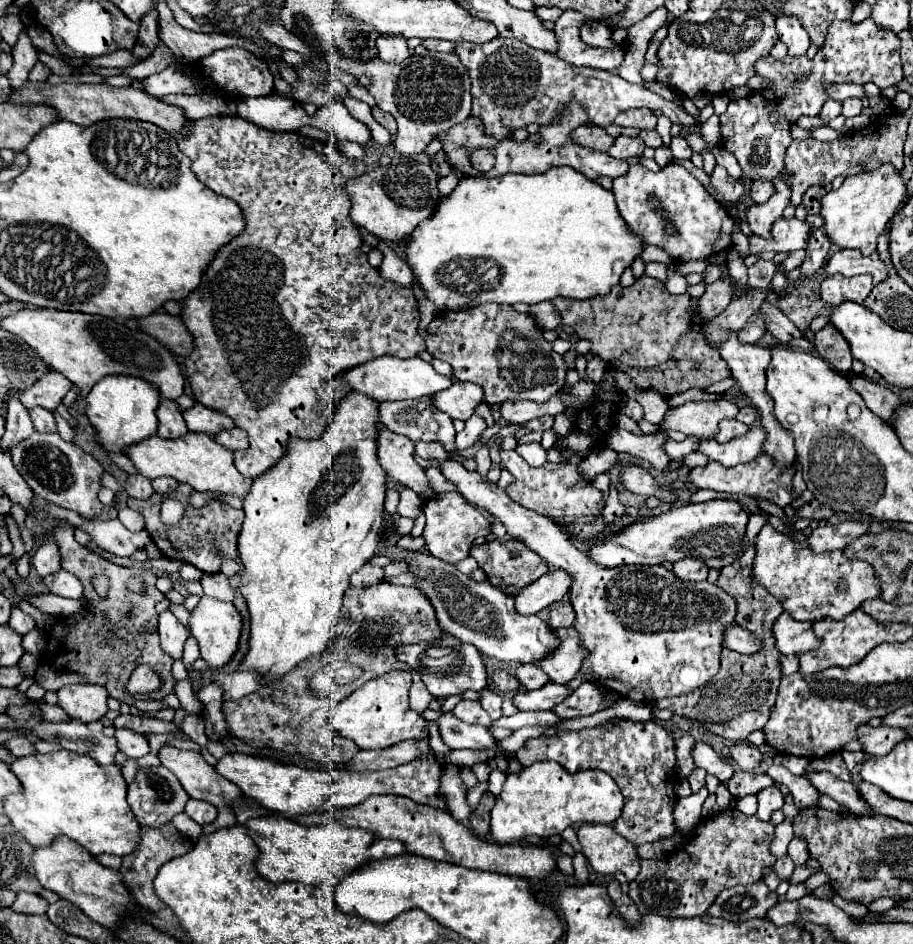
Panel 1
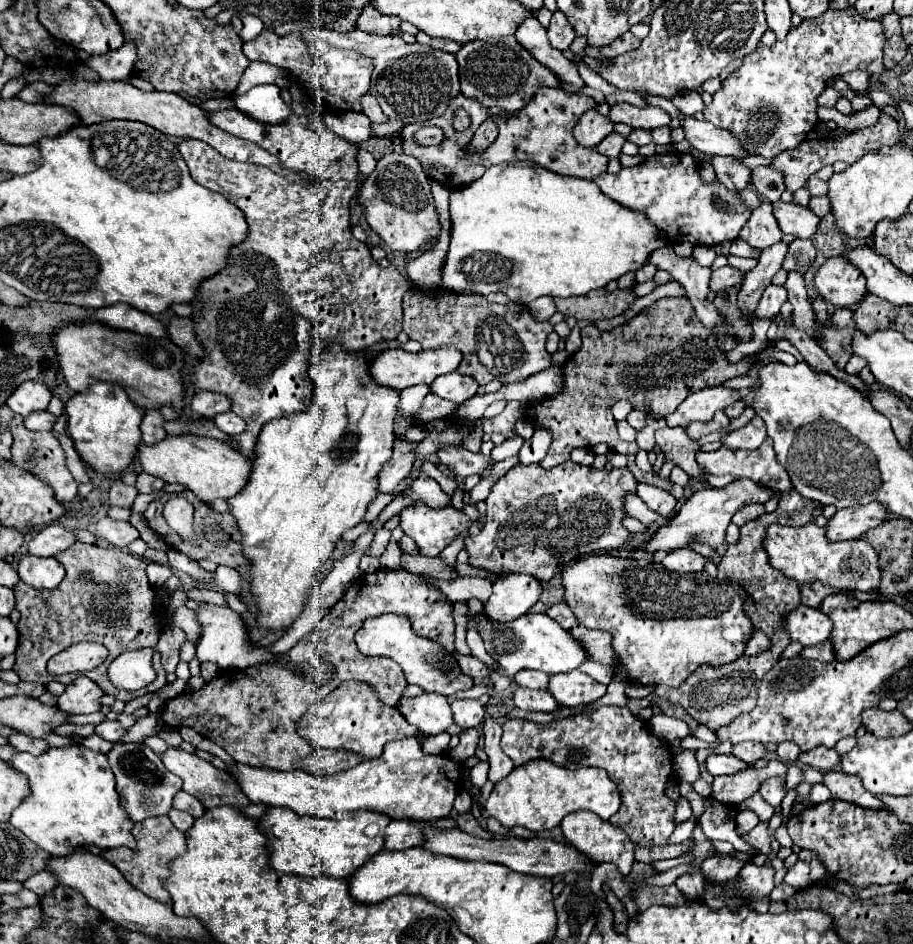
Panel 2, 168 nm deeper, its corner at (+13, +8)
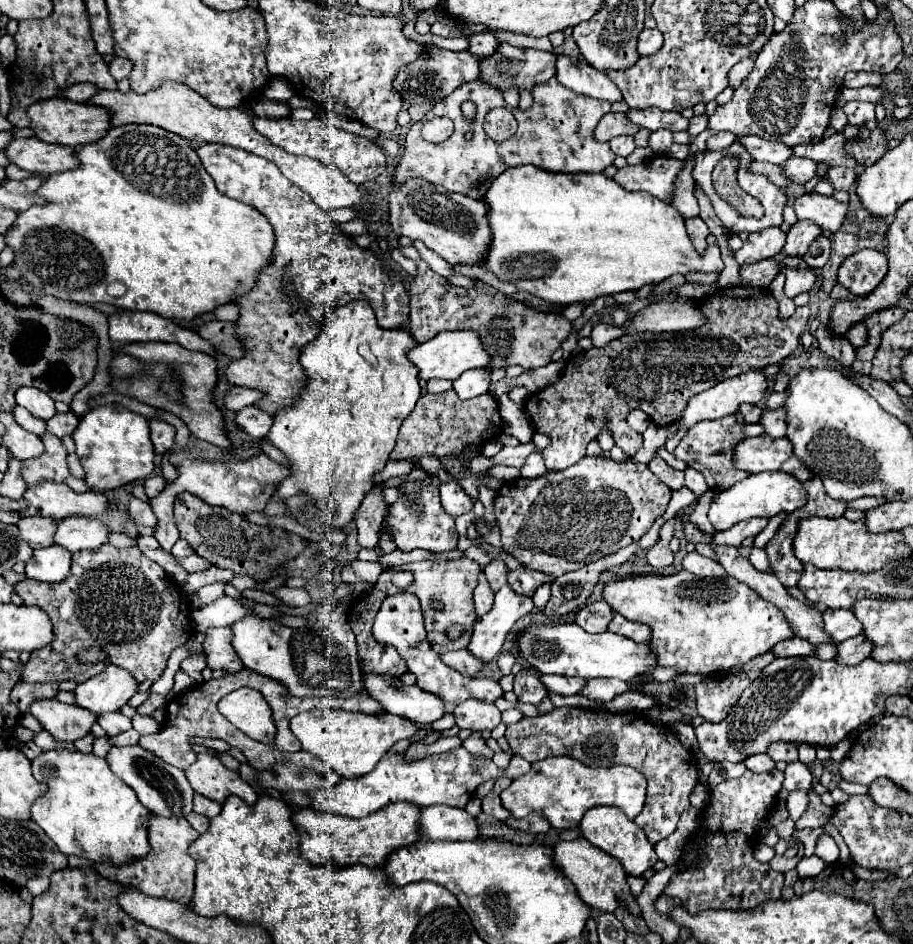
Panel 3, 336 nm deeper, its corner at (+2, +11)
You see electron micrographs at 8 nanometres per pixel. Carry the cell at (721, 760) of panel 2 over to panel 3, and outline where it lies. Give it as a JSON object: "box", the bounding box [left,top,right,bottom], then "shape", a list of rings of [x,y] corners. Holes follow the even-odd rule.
{"box":[744,753,774,773],"shape":[[[764,753],[746,757],[746,759],[744,759],[744,765],[746,765],[750,771],[754,771],[754,773],[764,773],[764,771],[774,769],[774,761],[770,761],[770,757],[764,755]]]}

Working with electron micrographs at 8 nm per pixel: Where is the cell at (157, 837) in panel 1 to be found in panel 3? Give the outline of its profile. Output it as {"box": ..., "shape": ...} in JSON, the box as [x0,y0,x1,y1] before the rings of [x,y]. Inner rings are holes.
{"box":[94,815,200,905],"shape":[[[150,815],[148,819],[148,841],[150,841],[150,853],[140,859],[132,859],[124,865],[112,865],[112,863],[96,863],[94,869],[110,879],[120,881],[124,885],[134,885],[146,895],[154,897],[166,897],[174,899],[178,903],[188,905],[192,901],[194,893],[194,859],[188,855],[188,845],[198,839],[200,833],[192,829],[192,825],[184,819],[162,819],[162,815]]]}

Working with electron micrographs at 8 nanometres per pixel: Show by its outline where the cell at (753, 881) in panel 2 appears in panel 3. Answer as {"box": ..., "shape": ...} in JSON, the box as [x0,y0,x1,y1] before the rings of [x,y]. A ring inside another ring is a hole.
{"box":[770,855,798,873],"shape":[[[784,855],[782,857],[774,857],[772,861],[770,861],[770,867],[774,869],[774,871],[778,871],[778,873],[786,873],[786,871],[790,871],[790,869],[794,869],[798,865],[798,857],[794,857],[794,859],[786,859]]]}

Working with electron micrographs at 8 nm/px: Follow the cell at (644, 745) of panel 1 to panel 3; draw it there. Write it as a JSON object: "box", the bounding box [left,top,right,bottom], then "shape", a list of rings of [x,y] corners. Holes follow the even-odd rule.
{"box":[506,707,698,845],"shape":[[[562,707],[548,715],[522,717],[518,723],[508,725],[506,739],[514,755],[520,755],[530,763],[552,755],[568,755],[588,767],[630,765],[640,771],[648,779],[648,793],[646,807],[640,811],[634,823],[646,833],[652,845],[674,833],[680,813],[690,807],[688,795],[698,783],[696,759],[692,759],[692,753],[682,747],[668,725],[654,723],[642,717],[642,713],[608,713],[594,709]]]}

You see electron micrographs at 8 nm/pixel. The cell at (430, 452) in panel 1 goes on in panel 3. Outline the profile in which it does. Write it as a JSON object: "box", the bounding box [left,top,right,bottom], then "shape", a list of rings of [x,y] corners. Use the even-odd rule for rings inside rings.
{"box":[356,483,386,547],"shape":[[[376,483],[374,489],[364,497],[360,509],[356,511],[356,527],[358,527],[358,543],[362,547],[378,545],[378,529],[386,515],[386,501],[382,495],[382,483]]]}

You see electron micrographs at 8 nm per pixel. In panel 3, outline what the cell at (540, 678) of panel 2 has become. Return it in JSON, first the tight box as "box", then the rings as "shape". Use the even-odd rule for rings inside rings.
{"box":[540,675,584,695],"shape":[[[542,675],[540,681],[558,695],[576,695],[584,687],[584,679],[560,677],[560,675]]]}

